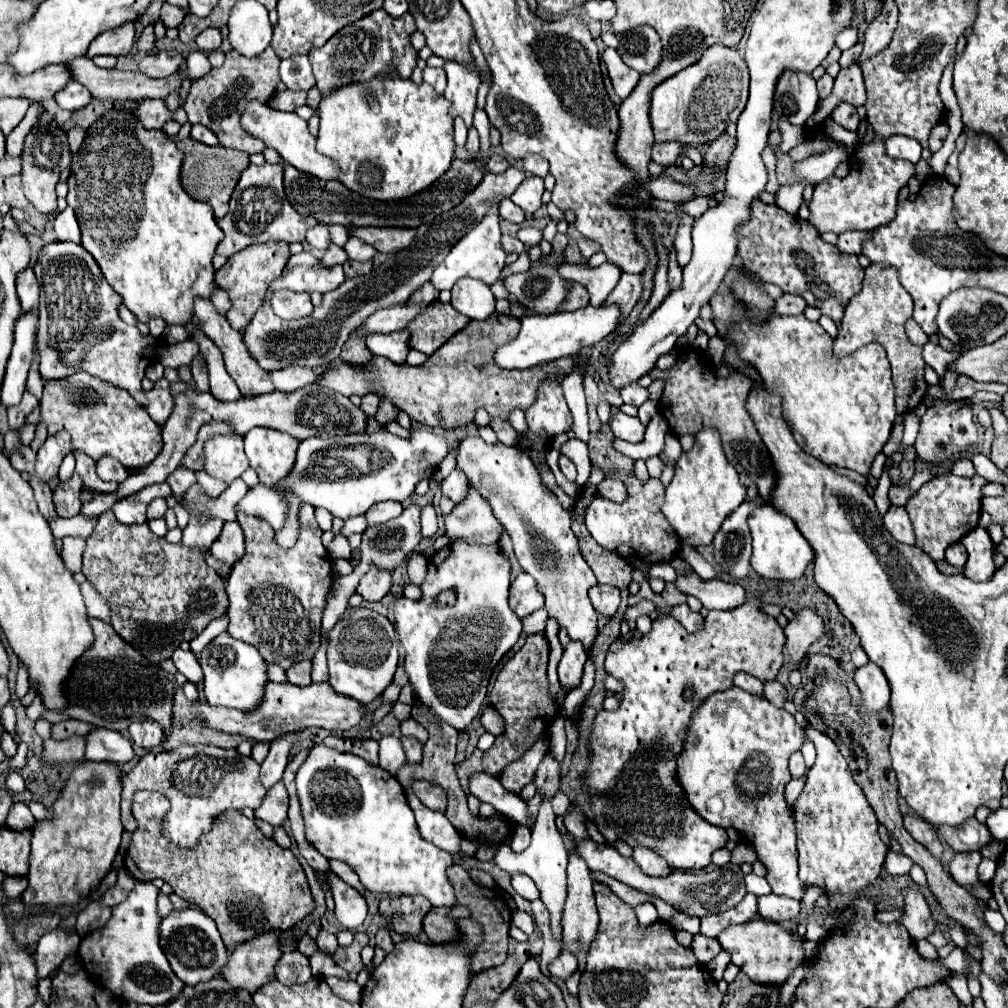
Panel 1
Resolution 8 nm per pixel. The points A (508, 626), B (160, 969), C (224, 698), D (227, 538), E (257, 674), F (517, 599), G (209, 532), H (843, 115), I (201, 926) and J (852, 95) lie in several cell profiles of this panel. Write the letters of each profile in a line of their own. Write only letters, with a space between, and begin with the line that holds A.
A
B
C E
D
F
G
H
I
J

